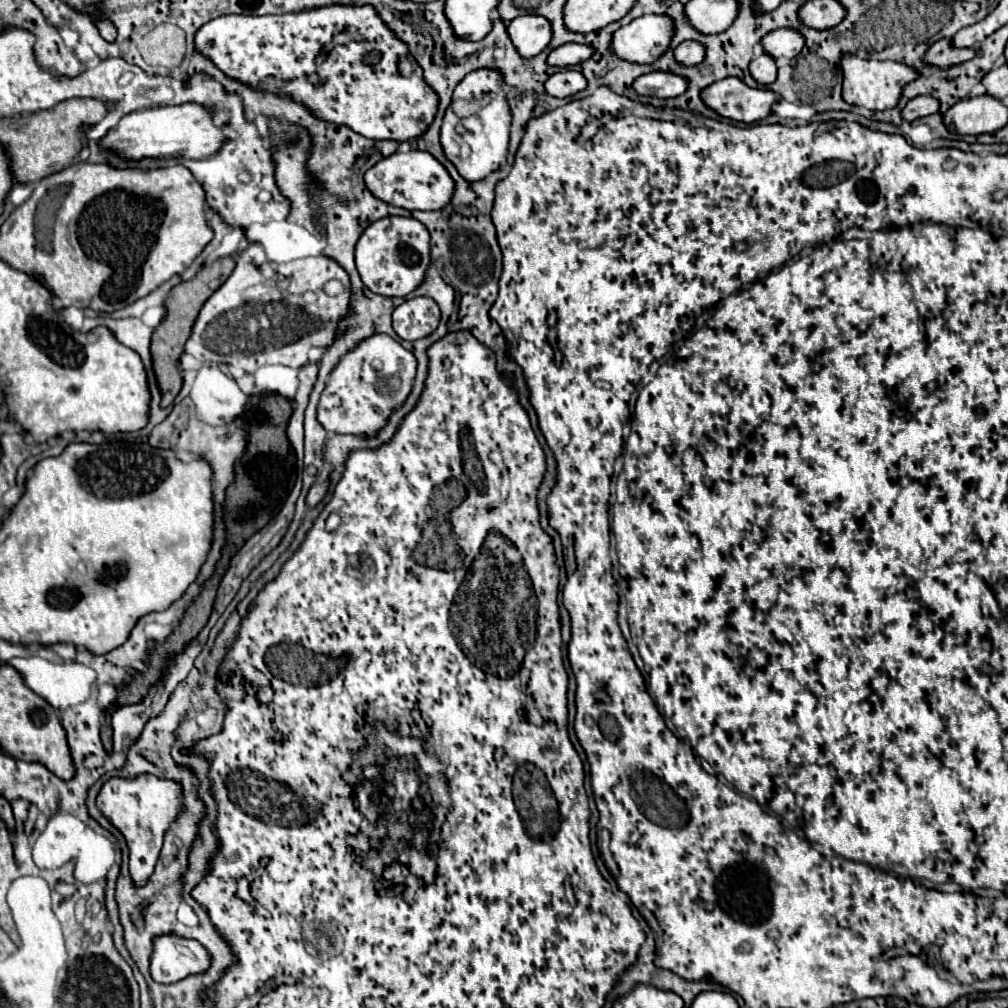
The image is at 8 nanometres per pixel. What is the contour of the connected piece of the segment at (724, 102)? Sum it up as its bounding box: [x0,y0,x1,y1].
[701,78,777,124]

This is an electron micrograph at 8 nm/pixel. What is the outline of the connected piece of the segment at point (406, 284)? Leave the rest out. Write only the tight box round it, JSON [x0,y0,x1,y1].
[355,216,429,296]

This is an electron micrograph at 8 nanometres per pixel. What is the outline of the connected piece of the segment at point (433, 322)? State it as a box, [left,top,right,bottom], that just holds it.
[393,298,440,340]

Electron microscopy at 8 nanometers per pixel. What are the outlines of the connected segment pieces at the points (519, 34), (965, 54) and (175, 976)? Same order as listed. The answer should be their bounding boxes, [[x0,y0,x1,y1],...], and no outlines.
[[507,14,551,58],[923,40,975,68],[151,934,209,984]]

